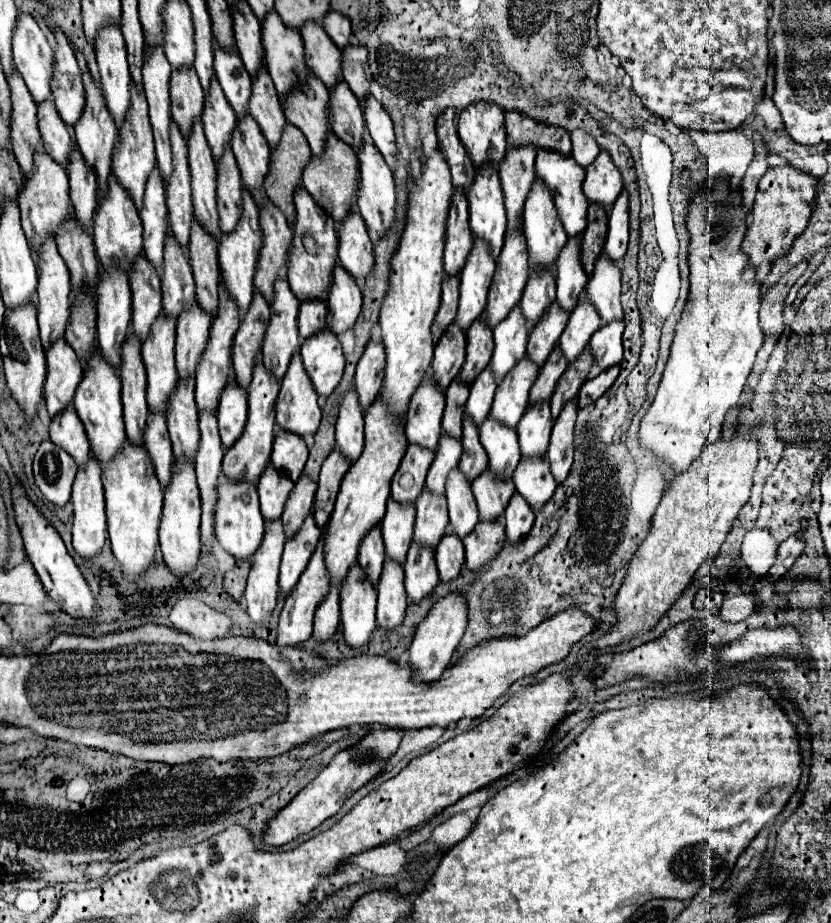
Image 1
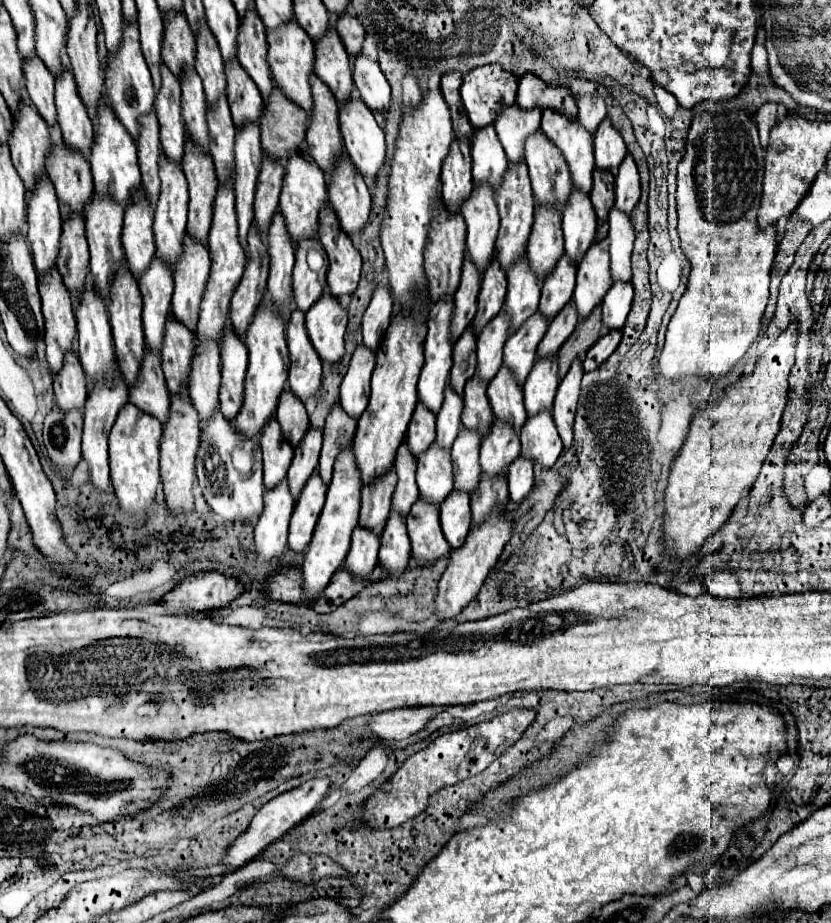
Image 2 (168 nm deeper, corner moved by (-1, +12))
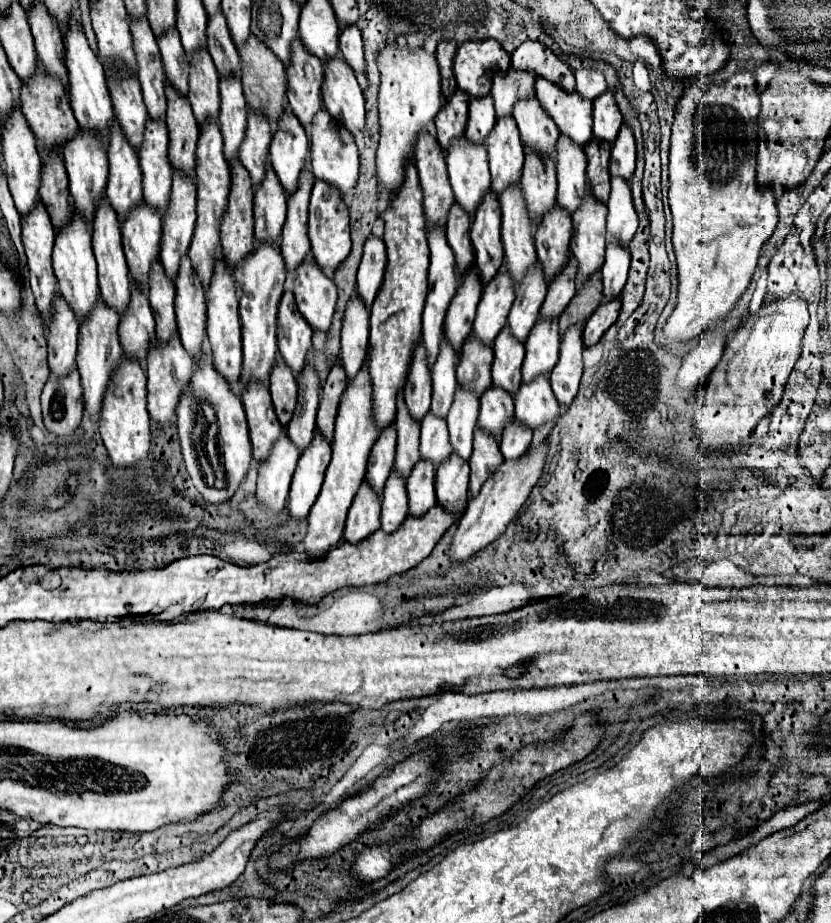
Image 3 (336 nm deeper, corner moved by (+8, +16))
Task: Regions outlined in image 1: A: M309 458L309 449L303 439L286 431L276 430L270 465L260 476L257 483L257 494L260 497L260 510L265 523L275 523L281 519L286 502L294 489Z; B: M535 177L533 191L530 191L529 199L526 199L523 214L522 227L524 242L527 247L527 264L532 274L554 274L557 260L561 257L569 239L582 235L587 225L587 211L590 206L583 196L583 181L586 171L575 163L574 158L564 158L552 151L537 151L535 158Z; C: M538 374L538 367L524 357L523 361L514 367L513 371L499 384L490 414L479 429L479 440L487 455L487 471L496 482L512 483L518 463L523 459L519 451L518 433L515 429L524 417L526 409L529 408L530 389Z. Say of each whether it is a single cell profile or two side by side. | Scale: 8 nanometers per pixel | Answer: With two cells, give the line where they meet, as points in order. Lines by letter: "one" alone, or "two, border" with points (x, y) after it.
A: two, border (270, 466), (283, 474), (295, 482)
B: two, border (537, 179), (542, 182), (549, 192), (558, 221), (563, 232), (569, 238)
C: two, border (488, 415), (496, 422), (514, 430)

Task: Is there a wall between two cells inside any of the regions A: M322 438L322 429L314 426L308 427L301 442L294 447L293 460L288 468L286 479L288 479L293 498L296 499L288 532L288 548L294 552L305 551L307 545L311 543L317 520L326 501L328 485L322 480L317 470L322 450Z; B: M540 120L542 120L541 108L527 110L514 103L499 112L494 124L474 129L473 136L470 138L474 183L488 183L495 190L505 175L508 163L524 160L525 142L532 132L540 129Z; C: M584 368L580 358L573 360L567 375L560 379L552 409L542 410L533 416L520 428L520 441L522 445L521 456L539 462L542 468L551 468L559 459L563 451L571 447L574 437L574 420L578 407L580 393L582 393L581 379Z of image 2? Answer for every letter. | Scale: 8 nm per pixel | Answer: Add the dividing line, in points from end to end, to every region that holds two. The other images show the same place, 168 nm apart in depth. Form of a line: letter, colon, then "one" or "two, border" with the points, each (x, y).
A: two, border (316, 469), (306, 480), (299, 495), (295, 498)
B: two, border (494, 124), (494, 130), (504, 149), (508, 162)
C: two, border (552, 409), (554, 424), (565, 449)

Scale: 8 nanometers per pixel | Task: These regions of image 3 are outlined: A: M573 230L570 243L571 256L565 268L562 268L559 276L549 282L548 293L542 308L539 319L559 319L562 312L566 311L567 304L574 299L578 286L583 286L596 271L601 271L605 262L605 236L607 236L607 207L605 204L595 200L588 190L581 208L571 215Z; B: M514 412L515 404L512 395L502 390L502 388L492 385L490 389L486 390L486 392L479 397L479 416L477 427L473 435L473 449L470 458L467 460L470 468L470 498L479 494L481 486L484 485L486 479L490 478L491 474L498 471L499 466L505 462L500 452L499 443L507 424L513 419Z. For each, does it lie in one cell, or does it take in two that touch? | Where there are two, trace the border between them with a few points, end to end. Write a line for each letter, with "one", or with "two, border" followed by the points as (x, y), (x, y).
A: two, border (571, 255), (576, 262), (576, 280), (578, 284)
B: two, border (476, 428), (489, 433), (498, 443)

